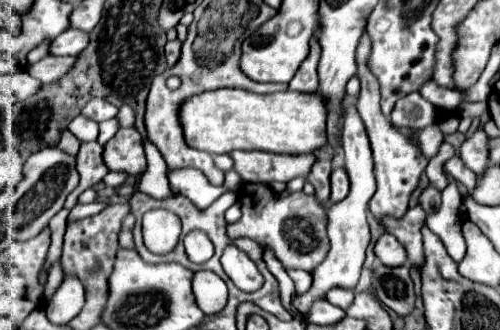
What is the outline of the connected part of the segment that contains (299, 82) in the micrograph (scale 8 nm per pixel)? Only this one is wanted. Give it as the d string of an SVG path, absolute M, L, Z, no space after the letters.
M313 39L311 41L311 53L309 53L309 57L305 59L305 63L299 67L297 75L289 83L291 91L305 91L305 93L317 91L317 85L319 85L319 79L317 79L319 55L321 55L319 43L315 43L315 39Z

